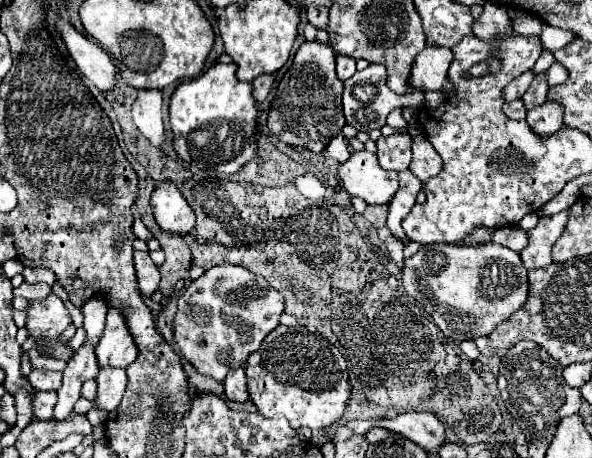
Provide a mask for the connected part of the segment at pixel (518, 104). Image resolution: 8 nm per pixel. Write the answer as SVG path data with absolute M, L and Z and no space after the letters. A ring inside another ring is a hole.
M517 99L517 101L511 101L511 103L505 103L505 105L503 105L503 113L505 113L509 119L525 119L527 109L525 109L523 99Z

